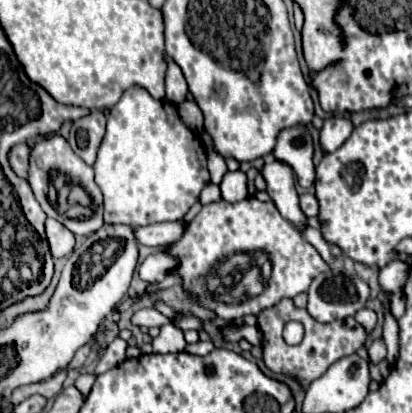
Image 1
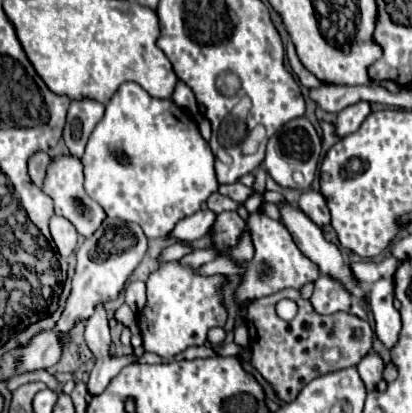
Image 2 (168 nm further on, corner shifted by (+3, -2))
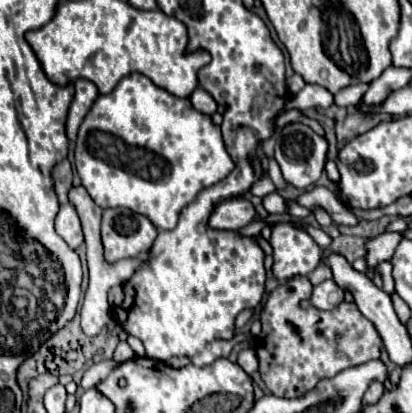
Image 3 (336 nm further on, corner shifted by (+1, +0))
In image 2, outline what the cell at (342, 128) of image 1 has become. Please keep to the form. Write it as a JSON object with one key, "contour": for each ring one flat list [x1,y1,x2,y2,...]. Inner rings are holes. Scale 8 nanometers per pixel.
{"contour":[[357,102,357,104,351,104,347,108,343,108,339,114,337,114,337,122,335,122,335,136,343,138,351,132,355,132,361,122,365,120,365,116,369,114,369,104,367,102]]}

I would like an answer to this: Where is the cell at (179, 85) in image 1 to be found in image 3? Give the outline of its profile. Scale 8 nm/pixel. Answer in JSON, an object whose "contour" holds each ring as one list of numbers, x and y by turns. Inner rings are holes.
{"contour":[[197,88,197,90,191,94,191,102,193,102,193,106,195,106,199,112,203,112,203,114,215,114,215,112,217,112,217,102,215,102,215,98,213,98,207,90,203,90,203,88]]}

